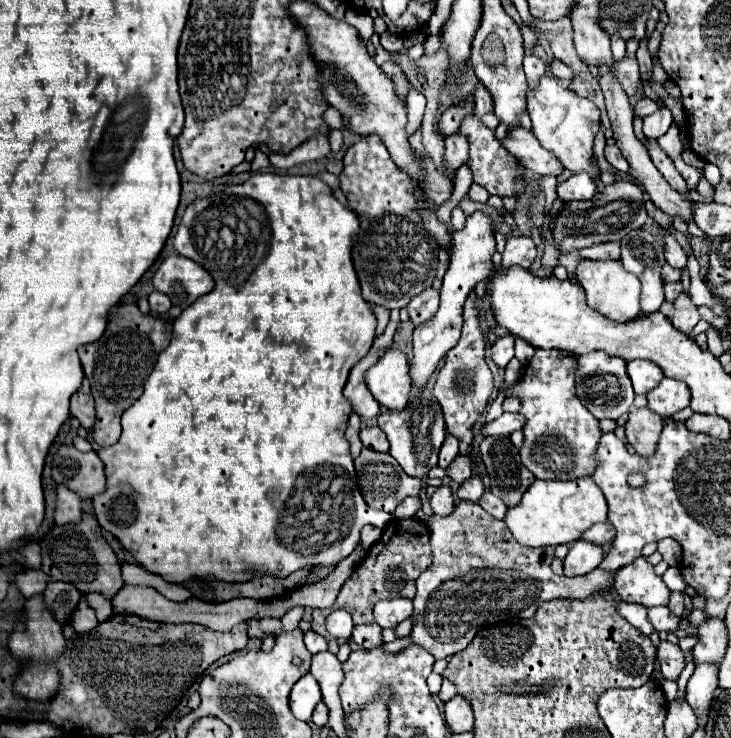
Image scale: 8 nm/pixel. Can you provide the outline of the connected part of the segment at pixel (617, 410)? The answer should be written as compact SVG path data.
M589 352L577 358L577 396L583 402L583 406L595 416L595 418L611 418L617 420L621 414L629 412L633 404L633 386L625 372L625 360L613 358L605 352Z

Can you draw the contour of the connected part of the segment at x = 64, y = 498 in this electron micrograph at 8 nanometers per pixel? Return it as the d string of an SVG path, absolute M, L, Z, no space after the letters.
M57 486L57 506L55 506L55 522L71 524L81 520L81 498L75 492L69 492L65 486Z

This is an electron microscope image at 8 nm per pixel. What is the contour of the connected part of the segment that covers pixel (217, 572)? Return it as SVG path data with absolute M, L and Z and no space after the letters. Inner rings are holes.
M253 174L245 184L233 184L229 186L219 198L201 198L201 200L195 200L191 206L187 206L183 218L181 218L181 224L179 224L179 230L173 238L173 246L175 250L185 256L185 258L191 258L195 260L197 264L201 264L207 272L211 272L211 276L215 278L215 288L197 298L189 308L185 308L181 312L181 316L175 320L173 324L173 338L171 338L171 344L161 352L153 372L149 374L145 386L143 386L143 394L141 398L131 406L127 408L127 412L123 414L123 434L119 438L117 444L109 446L109 448L99 448L97 454L99 458L103 460L105 464L105 474L107 474L107 488L101 496L93 496L93 508L95 508L95 516L101 524L103 530L107 530L109 534L113 534L121 546L133 554L133 560L137 564L141 564L147 572L151 574L157 574L157 576L163 576L165 582L171 582L171 584L181 584L181 582L187 582L187 580L221 580L221 582L231 582L231 574L241 574L241 572L257 572L257 574L269 574L269 576L289 576L293 574L295 570L301 570L305 566L337 566L343 558L347 558L355 546L359 544L359 534L361 534L361 528L365 524L373 524L373 526L381 526L385 528L389 524L389 518L391 514L385 514L381 510L373 510L365 504L361 492L359 492L359 486L357 486L357 476L355 476L355 468L353 468L353 458L349 454L349 442L345 440L345 426L347 426L347 420L349 420L349 414L351 414L351 404L345 400L343 396L343 388L345 388L345 382L347 382L347 376L349 376L349 370L369 352L373 340L375 340L375 316L369 308L369 304L363 300L361 296L361 288L357 284L357 274L355 274L355 268L353 268L353 262L351 262L351 236L359 230L359 220L357 220L357 214L349 208L345 208L331 192L331 188L321 182L319 178L315 176L281 176L281 174ZM331 532L337 532L337 534L343 534L343 538L337 538L335 542L331 542L329 546L315 546L317 540L321 540L323 536L331 534Z

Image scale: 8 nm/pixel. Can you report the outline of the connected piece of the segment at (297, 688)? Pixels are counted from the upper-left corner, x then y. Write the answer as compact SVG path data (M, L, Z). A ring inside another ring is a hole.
M305 674L297 680L297 684L291 690L291 712L295 718L309 722L313 708L321 702L321 690L317 686L317 680L311 674Z

